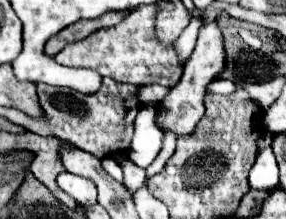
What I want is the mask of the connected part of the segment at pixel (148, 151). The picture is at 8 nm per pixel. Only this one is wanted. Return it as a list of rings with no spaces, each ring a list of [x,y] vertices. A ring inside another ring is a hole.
[[[144,106],[134,120],[134,138],[128,150],[128,158],[140,168],[148,168],[162,146],[162,132],[154,128],[154,114],[156,110],[152,106]]]

